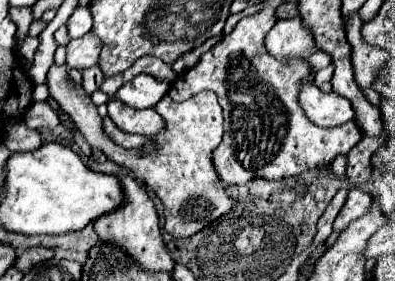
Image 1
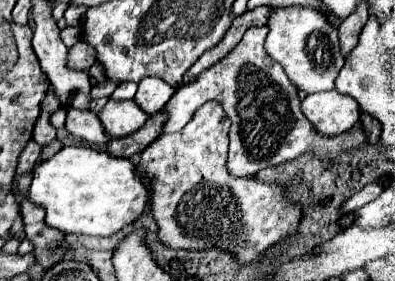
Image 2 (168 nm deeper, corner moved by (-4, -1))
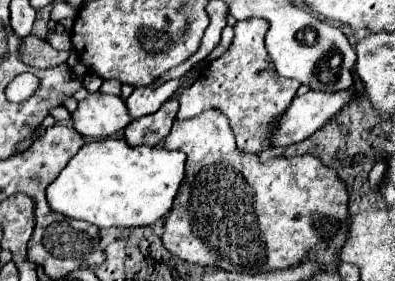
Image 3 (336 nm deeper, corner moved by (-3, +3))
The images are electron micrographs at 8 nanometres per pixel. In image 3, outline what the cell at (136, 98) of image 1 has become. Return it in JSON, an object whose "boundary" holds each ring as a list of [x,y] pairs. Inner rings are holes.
{"boundary":[[[168,80],[160,86],[136,86],[134,92],[130,94],[130,98],[126,100],[128,112],[132,118],[142,118],[148,116],[152,112],[156,112],[178,88],[180,88],[182,80]]]}

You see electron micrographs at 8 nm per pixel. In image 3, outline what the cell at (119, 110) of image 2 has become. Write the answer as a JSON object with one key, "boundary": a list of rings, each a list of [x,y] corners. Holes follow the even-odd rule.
{"boundary":[[[94,92],[88,94],[88,98],[84,98],[82,102],[78,102],[72,120],[74,120],[74,128],[82,136],[108,138],[124,130],[132,122],[132,116],[126,108],[126,102],[120,96]]]}

